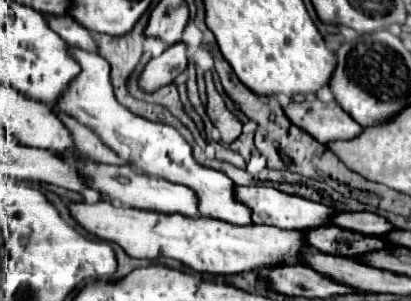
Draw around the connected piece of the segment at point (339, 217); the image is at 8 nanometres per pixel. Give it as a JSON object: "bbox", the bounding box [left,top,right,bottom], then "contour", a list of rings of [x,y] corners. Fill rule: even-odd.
{"bbox":[330,212,394,236],"contour":[[[336,212],[336,216],[330,218],[330,224],[366,236],[382,236],[384,232],[394,230],[388,220],[372,212]]]}

